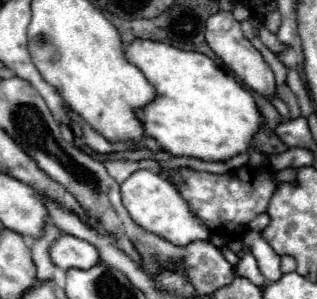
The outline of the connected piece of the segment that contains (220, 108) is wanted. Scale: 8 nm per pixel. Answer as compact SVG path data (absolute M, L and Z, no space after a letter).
M152 40L132 42L126 48L126 58L136 64L144 72L146 80L156 88L154 102L140 112L140 118L144 122L144 132L154 138L164 150L174 156L190 156L206 162L226 162L252 148L252 140L262 126L254 96L234 76L226 74L220 66L216 66L214 60L200 52L186 52L164 42Z

